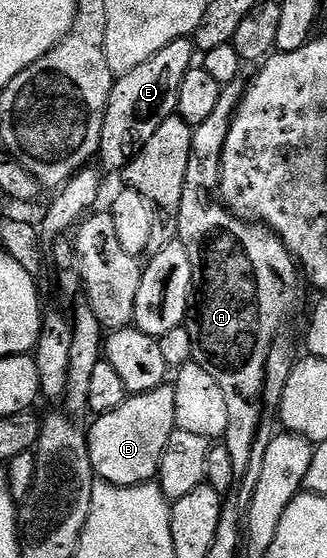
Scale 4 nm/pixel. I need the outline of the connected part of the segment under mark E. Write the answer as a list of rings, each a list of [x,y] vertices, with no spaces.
[[[178,37],[173,39],[173,43],[161,47],[157,55],[141,63],[141,67],[133,67],[133,71],[122,74],[112,84],[97,154],[107,170],[120,172],[128,162],[129,154],[153,139],[153,131],[157,131],[163,120],[176,112],[181,79],[185,79],[196,61],[194,40],[191,37]]]

